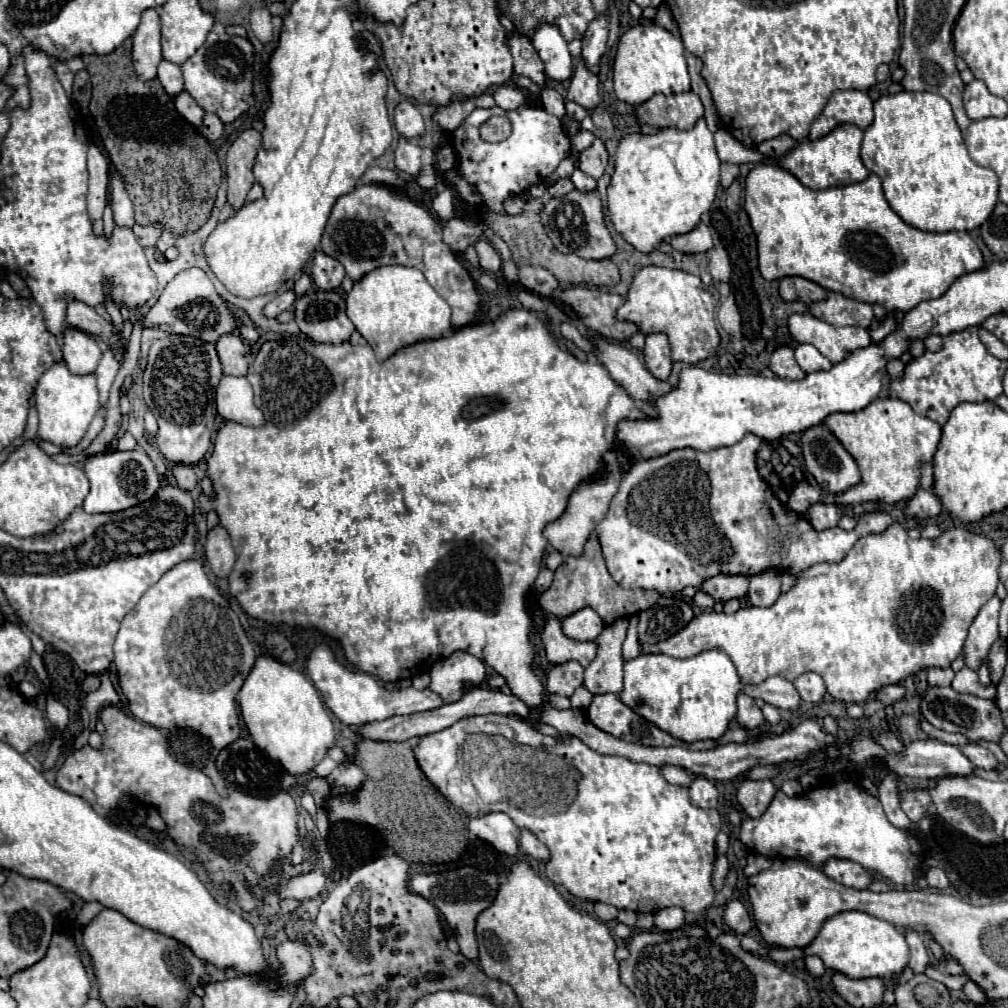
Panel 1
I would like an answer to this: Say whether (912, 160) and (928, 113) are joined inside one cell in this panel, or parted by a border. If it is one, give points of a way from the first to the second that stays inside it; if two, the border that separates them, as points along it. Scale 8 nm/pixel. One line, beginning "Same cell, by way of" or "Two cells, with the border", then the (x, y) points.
Same cell, by way of (922, 153), (929, 138)

